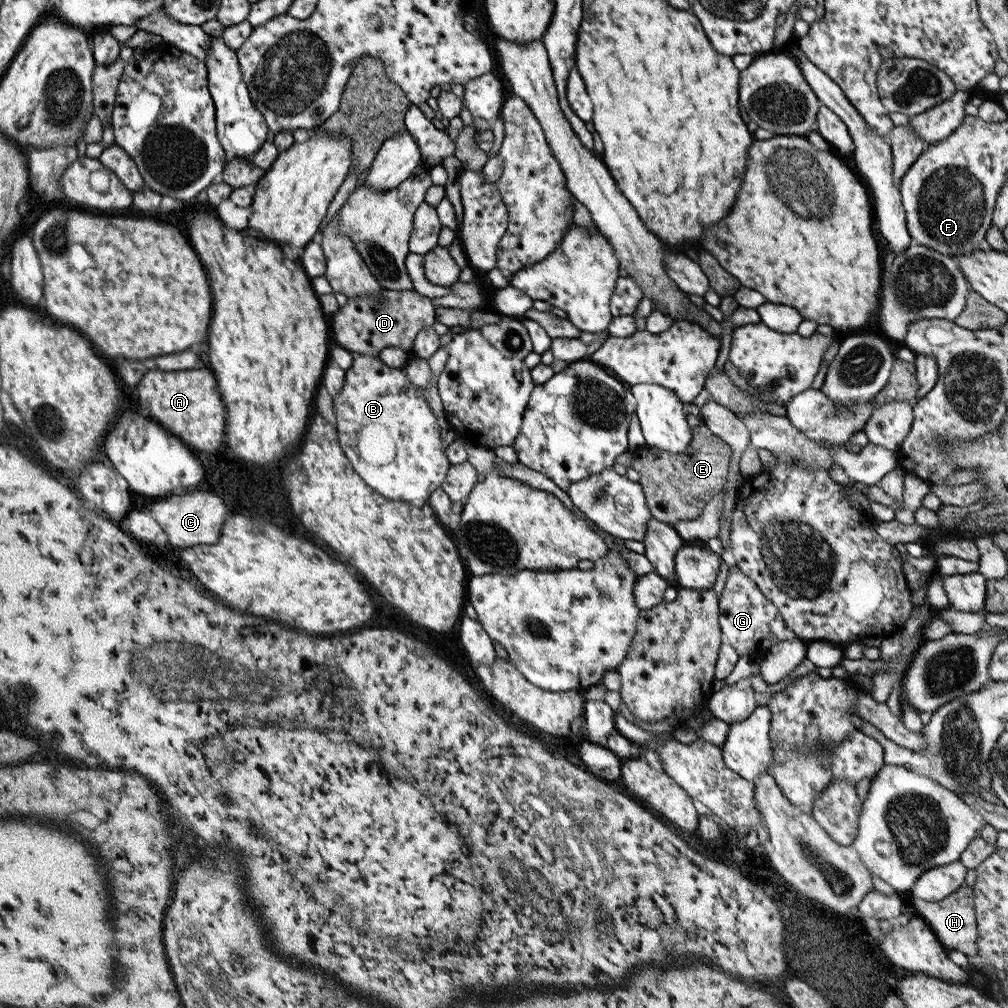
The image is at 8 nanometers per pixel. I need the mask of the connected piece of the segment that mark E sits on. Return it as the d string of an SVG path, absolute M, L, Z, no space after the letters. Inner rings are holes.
M703 422L691 428L692 440L689 450L668 460L667 450L647 444L633 453L632 468L640 473L646 502L652 516L660 522L674 526L679 520L694 520L702 516L708 501L716 496L729 481L733 450L720 436L716 436ZM652 450L658 452L660 460L652 460Z

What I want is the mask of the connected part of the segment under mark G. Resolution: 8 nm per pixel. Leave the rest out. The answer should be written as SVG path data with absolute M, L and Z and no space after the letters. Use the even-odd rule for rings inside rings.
M737 566L729 571L719 598L720 629L739 656L750 656L752 662L760 664L772 645L781 640L790 640L797 634L786 627L776 606L749 576L746 576Z

